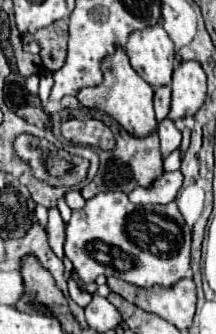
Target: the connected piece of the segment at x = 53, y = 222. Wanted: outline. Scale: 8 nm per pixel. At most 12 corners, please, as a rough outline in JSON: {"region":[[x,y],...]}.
{"region":[[49,208],[49,246],[65,258],[65,224],[57,208]]}

